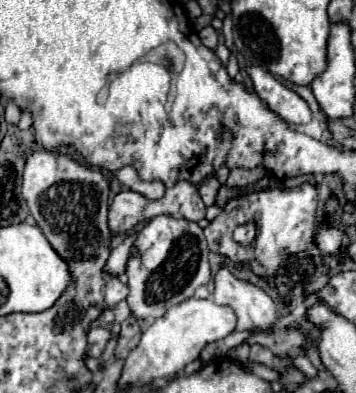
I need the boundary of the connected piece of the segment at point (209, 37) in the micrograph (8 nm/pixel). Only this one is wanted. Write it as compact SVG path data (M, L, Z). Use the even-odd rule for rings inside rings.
M206 27L206 29L202 29L200 31L200 39L202 39L202 43L208 47L208 49L216 49L216 45L218 45L218 33L212 29L212 27Z

